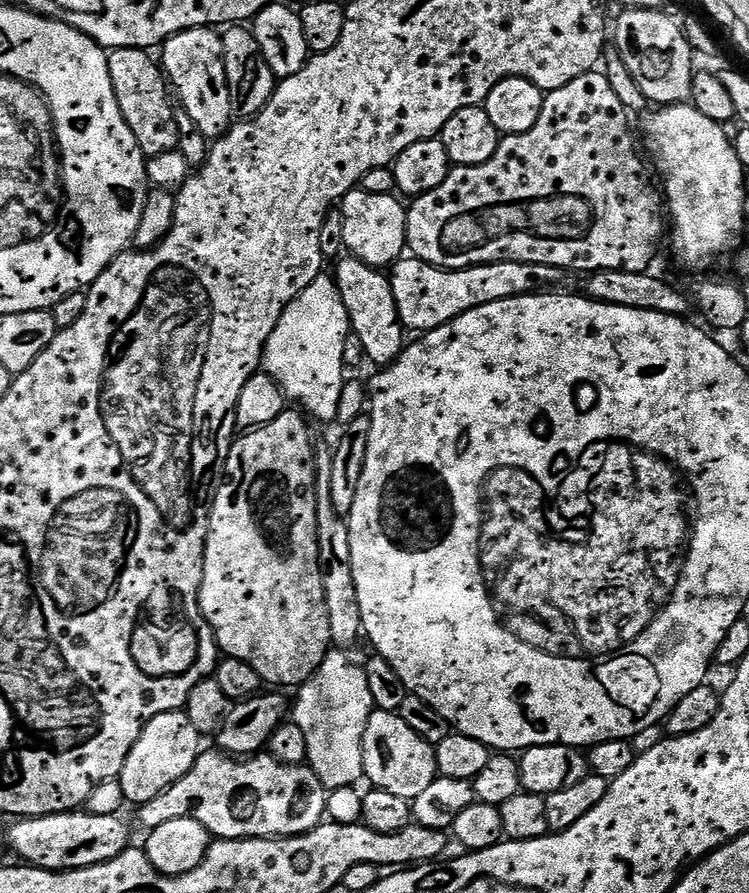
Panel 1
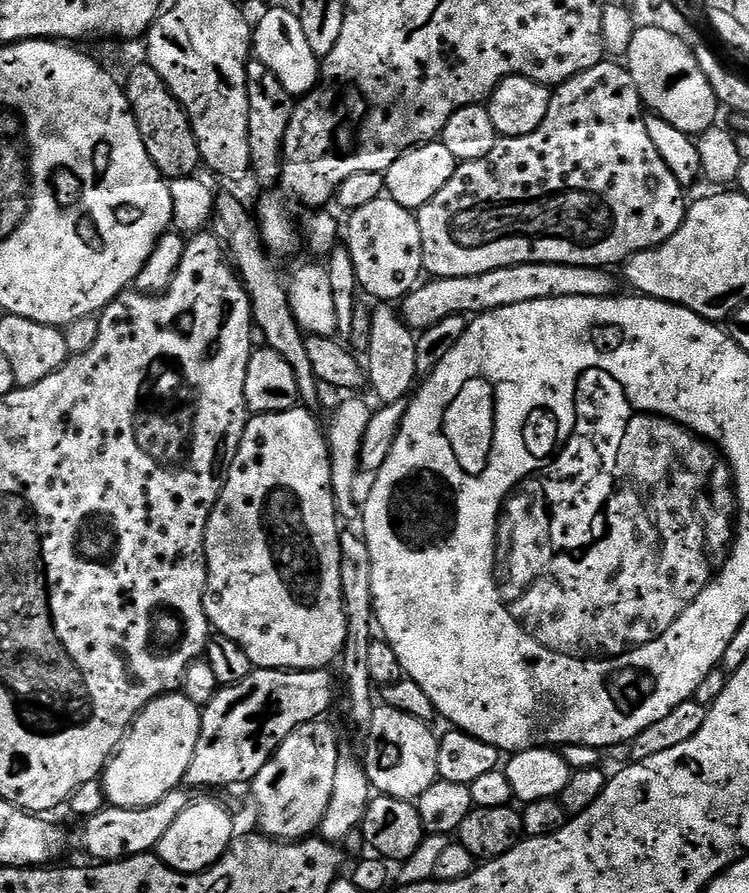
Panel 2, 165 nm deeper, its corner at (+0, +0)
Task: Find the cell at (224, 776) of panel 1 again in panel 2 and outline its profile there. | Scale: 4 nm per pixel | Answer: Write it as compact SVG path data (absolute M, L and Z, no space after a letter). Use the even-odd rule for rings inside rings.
M177 790L166 794L166 798L154 802L154 806L146 806L145 808L114 808L106 806L98 814L89 816L83 821L84 829L80 832L80 844L96 859L93 860L96 862L125 860L131 856L143 856L151 853L156 844L162 842L162 834L166 834L166 830L170 830L170 826L174 826L174 818L178 818L178 814L182 814L182 810L188 807L190 796L187 796L187 794L189 795L187 791Z

